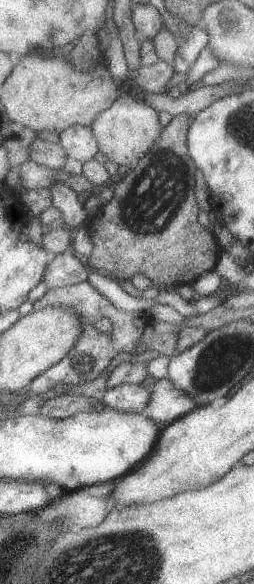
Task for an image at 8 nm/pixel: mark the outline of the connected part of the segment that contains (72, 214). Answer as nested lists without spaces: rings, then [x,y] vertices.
[[[56,183],[52,188],[52,193],[54,205],[64,213],[69,229],[75,231],[80,226],[84,226],[84,221],[88,219],[84,197],[72,190],[72,187],[68,187],[66,183]]]

